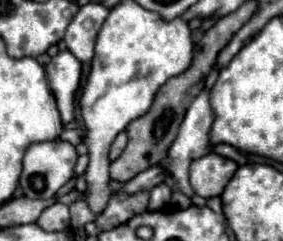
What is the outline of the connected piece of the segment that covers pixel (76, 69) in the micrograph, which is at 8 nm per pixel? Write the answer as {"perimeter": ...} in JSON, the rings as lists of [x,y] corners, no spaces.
{"perimeter":[[[58,52],[46,66],[50,88],[56,96],[62,124],[74,120],[74,92],[80,86],[80,60],[70,52]]]}

